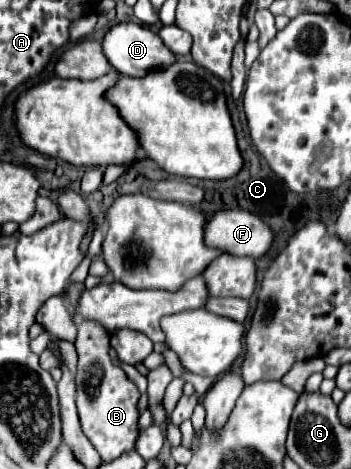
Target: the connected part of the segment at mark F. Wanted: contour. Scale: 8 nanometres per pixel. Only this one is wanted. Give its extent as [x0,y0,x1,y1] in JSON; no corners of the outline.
[205,209,275,257]

